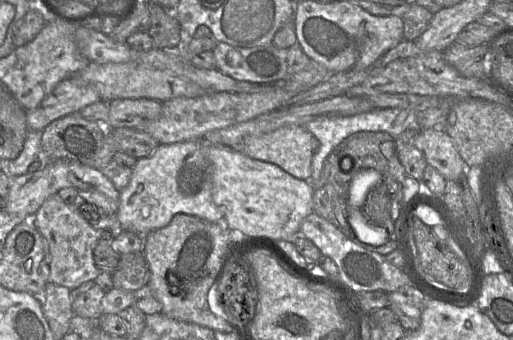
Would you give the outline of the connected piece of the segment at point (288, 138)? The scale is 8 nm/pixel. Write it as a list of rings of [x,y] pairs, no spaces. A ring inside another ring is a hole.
[[[288,125],[263,136],[245,137],[239,152],[253,159],[275,164],[291,176],[310,182],[312,160],[318,147],[318,140],[305,126]]]

